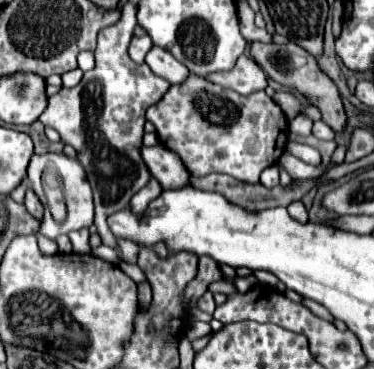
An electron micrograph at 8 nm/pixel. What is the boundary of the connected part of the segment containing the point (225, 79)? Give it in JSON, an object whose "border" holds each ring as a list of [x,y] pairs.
{"border":[[[241,56],[233,70],[229,70],[229,72],[215,72],[215,74],[205,76],[205,78],[215,82],[215,84],[219,84],[219,86],[231,88],[231,90],[235,90],[235,92],[239,92],[243,96],[267,88],[267,76],[257,66],[257,62],[247,58],[247,56]]]}

